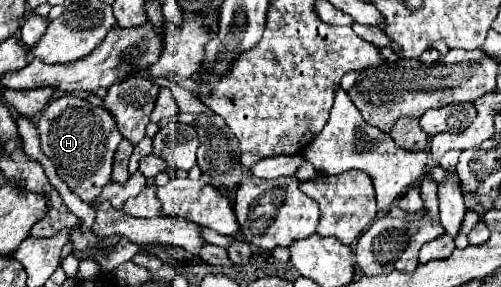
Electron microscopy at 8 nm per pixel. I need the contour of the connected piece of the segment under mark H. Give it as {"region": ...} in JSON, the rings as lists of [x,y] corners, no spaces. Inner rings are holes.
{"region":[[[63,95],[45,105],[37,117],[39,141],[43,153],[53,161],[59,177],[69,185],[69,189],[79,195],[85,203],[93,203],[101,193],[103,185],[111,179],[113,153],[123,139],[115,127],[109,111],[95,107],[85,99]]]}

